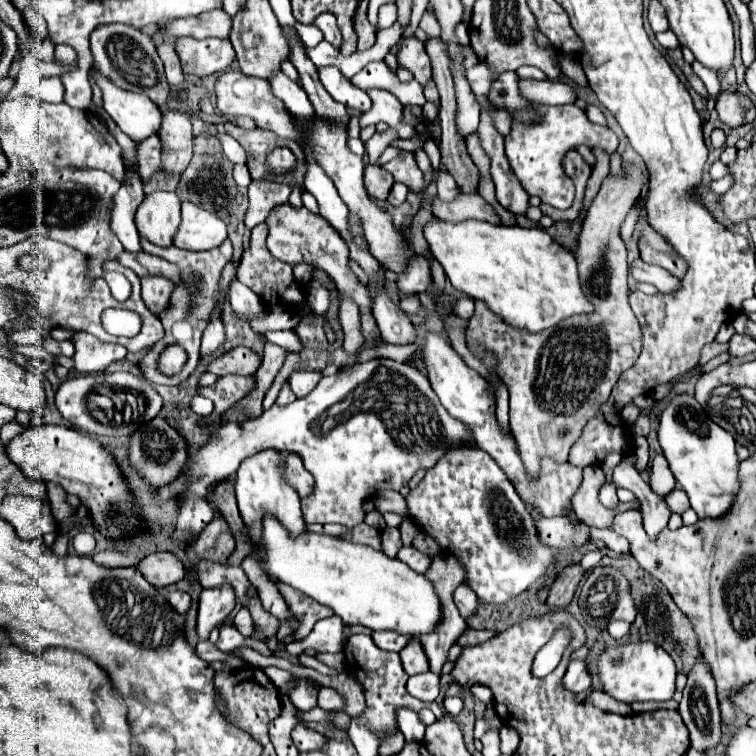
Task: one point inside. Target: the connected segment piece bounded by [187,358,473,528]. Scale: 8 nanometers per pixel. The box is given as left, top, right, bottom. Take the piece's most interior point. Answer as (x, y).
(374, 424)

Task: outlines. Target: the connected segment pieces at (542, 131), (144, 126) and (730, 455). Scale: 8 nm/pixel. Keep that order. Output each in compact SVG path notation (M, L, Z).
M575 104L567 106L537 106L535 108L541 114L541 124L525 126L525 124L513 124L511 134L504 138L504 148L509 164L531 196L539 196L545 204L551 204L559 210L567 210L573 204L575 198L575 186L573 180L567 178L563 172L563 156L569 150L575 150L577 146L585 144L589 148L601 148L607 154L613 154L617 150L617 136L613 130L597 126L589 122L585 110L581 110Z
M95 72L95 82L103 90L103 108L115 120L115 124L135 142L149 138L159 132L161 112L155 102L151 102L143 94L127 92L111 84L111 80L103 78Z
M677 394L661 414L659 442L677 484L687 492L695 514L701 520L725 516L739 492L739 458L733 436L711 422L693 396Z

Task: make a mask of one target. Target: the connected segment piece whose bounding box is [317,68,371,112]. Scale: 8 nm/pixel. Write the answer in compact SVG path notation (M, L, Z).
M317 68L319 80L325 86L325 90L341 104L355 108L359 112L367 112L371 108L371 100L367 94L359 88L355 88L349 78L345 78L339 68Z

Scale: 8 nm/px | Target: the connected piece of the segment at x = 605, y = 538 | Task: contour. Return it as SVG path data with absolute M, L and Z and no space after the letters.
M589 528L590 537L592 539L599 539L606 543L606 545L618 553L628 553L629 543L627 539L609 529Z

